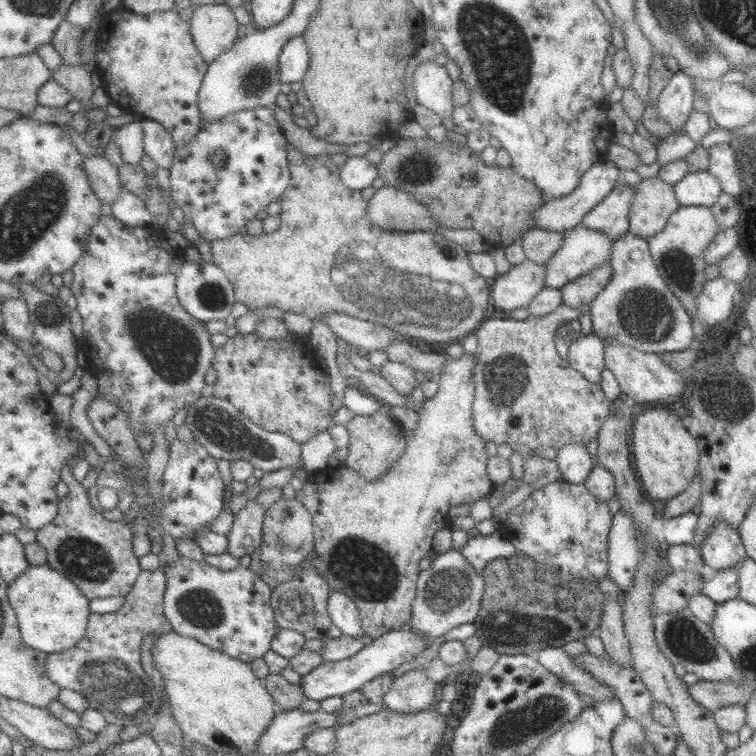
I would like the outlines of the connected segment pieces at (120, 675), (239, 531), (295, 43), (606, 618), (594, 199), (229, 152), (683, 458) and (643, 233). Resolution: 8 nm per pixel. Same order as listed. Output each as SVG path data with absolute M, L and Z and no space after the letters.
M166 567L158 572L144 571L122 609L92 614L89 634L76 648L50 655L49 675L63 689L82 692L90 700L91 707L101 710L112 724L126 727L153 722L160 713L163 699L142 666L142 642L148 634L173 631L165 607L168 587Z
M250 501L235 520L230 539L230 554L241 559L261 549L265 542L265 518L267 508L256 501Z
M305 35L295 36L284 47L281 56L282 80L300 86L309 75L313 52Z
M605 599L597 635L602 639L605 654L611 661L623 667L633 667L631 646L623 625L623 614L623 606L618 599Z
M608 160L595 162L590 170L582 176L580 184L569 194L568 197L560 197L546 201L537 208L533 216L533 226L536 228L548 228L549 231L564 233L583 222L583 218L596 204L598 204L614 187L620 178L620 169Z
M276 106L242 110L229 114L224 120L205 122L193 143L178 149L175 165L170 170L172 196L208 241L232 238L240 234L242 228L248 229L262 210L280 200L291 187L293 172L289 144L289 138L277 117Z
M644 407L634 417L631 451L635 471L648 498L668 502L686 491L699 470L700 450L681 418L668 408Z
M659 176L642 178L635 185L635 197L629 212L629 232L646 240L658 235L680 205L671 184Z

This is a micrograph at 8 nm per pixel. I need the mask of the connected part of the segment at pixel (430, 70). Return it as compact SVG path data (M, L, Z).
M435 60L422 63L415 71L415 92L418 102L443 117L454 116L456 112L454 88L446 66Z

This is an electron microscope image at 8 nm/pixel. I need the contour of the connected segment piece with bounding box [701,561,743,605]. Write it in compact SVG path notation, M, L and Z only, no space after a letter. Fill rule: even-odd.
M740 561L734 569L710 572L703 583L701 592L714 600L717 605L738 597L738 568L742 566L742 563L743 561Z

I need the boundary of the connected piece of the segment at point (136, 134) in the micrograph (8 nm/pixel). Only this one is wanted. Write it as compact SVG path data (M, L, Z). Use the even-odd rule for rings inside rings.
M143 121L126 123L115 135L115 140L120 146L124 162L140 164L147 155L146 133Z

